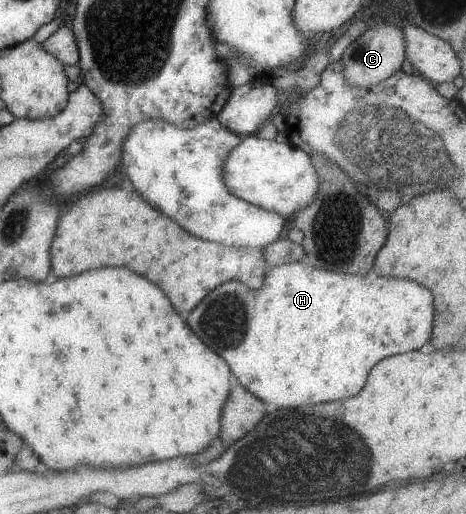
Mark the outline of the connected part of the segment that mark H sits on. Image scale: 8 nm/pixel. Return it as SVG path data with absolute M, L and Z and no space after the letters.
M299 260L299 263L279 264L278 266L267 269L262 284L255 289L249 289L237 280L229 280L219 284L211 293L207 293L203 297L203 301L199 301L199 305L187 315L187 325L191 327L191 331L195 331L195 335L207 347L211 347L211 351L215 351L219 357L223 357L231 369L231 373L235 375L237 381L249 393L252 393L262 402L268 403L274 409L295 409L301 405L317 405L317 403L327 403L333 399L343 399L343 397L351 397L355 393L359 393L359 389L365 383L365 377L369 373L369 369L381 359L389 357L389 355L400 354L411 351L411 349L419 350L419 347L427 347L427 341L431 337L431 319L433 319L433 297L431 293L407 279L391 279L391 277L379 277L373 271L369 271L367 275L359 277L359 275L349 275L332 271L323 271L323 269L313 269L305 262Z

